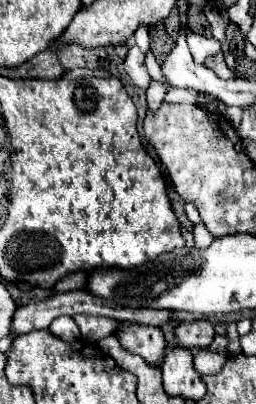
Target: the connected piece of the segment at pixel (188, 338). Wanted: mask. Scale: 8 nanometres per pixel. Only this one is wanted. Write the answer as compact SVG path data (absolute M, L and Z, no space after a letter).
M183 322L177 326L175 336L179 342L183 342L189 348L193 346L203 348L213 342L215 332L213 332L213 324L209 322Z

